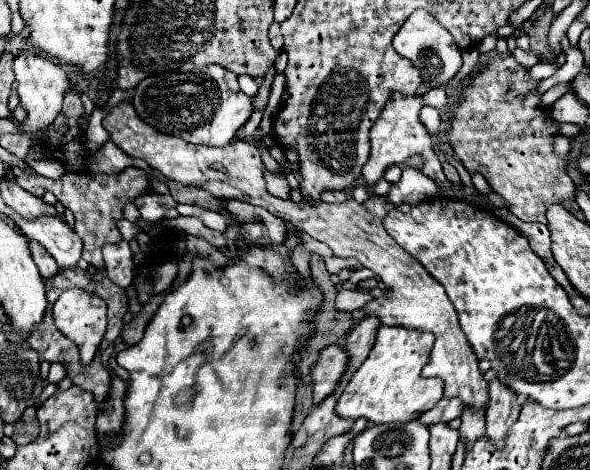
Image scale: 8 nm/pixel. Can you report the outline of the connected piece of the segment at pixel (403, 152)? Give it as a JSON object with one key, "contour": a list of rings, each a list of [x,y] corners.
{"contour":[[[394,95],[388,105],[384,107],[382,115],[378,117],[378,121],[374,123],[372,131],[370,131],[370,143],[372,143],[372,151],[370,151],[370,159],[364,165],[362,177],[366,187],[370,189],[372,185],[376,185],[376,181],[380,181],[386,173],[386,169],[393,164],[399,164],[400,161],[406,161],[406,155],[424,155],[424,165],[422,171],[440,181],[442,187],[448,185],[448,179],[442,177],[442,165],[438,161],[438,153],[432,149],[432,141],[430,135],[426,131],[426,127],[420,123],[418,119],[418,111],[422,109],[422,97],[420,95],[412,95],[412,97],[402,97],[402,95]]]}

